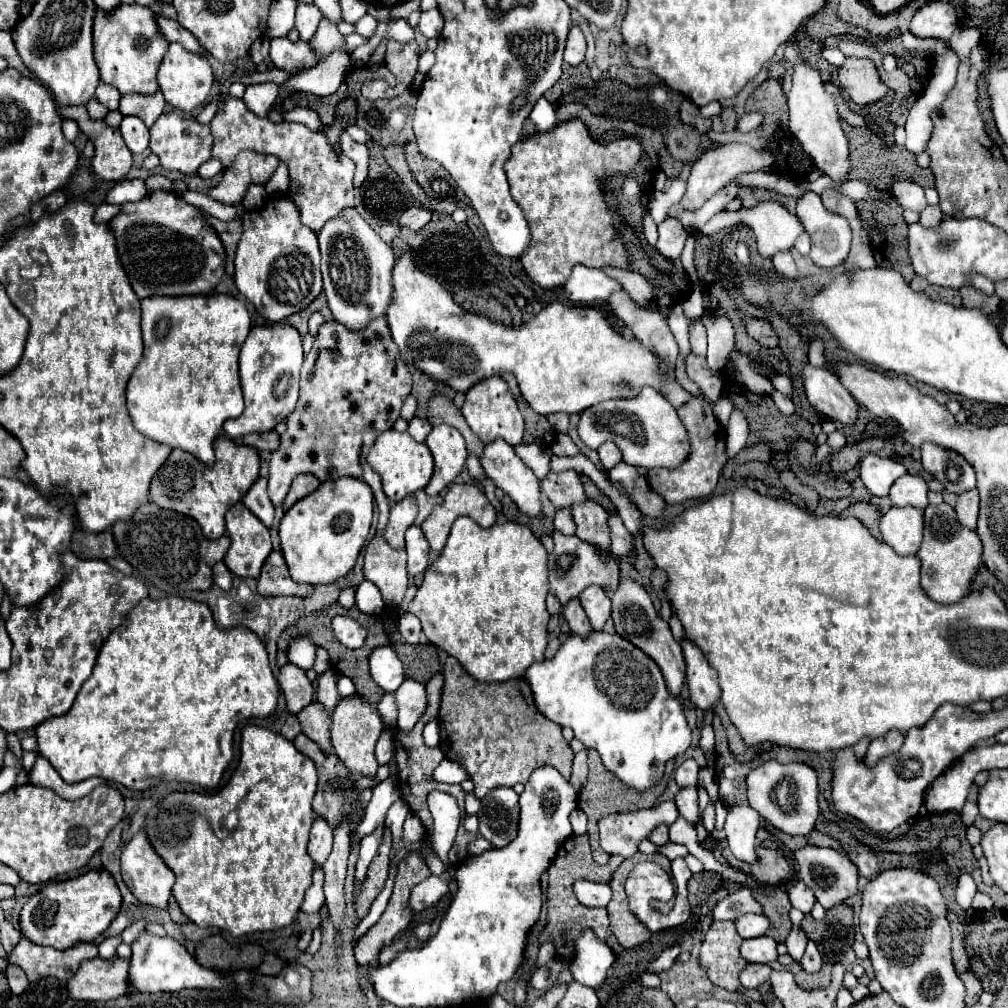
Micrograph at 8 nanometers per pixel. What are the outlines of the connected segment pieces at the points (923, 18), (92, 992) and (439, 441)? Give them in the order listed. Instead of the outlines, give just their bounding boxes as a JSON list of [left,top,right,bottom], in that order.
[[910,1,958,41],[68,957,128,1001],[424,425,468,495]]

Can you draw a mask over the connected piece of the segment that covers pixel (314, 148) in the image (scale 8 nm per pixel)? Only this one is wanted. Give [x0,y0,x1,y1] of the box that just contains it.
[210,97,354,233]

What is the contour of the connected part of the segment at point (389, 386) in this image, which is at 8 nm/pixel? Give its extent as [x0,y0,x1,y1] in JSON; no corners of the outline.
[268,317,412,537]

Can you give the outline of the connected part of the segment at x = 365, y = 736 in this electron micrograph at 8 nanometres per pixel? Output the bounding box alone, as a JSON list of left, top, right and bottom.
[332,697,384,777]

